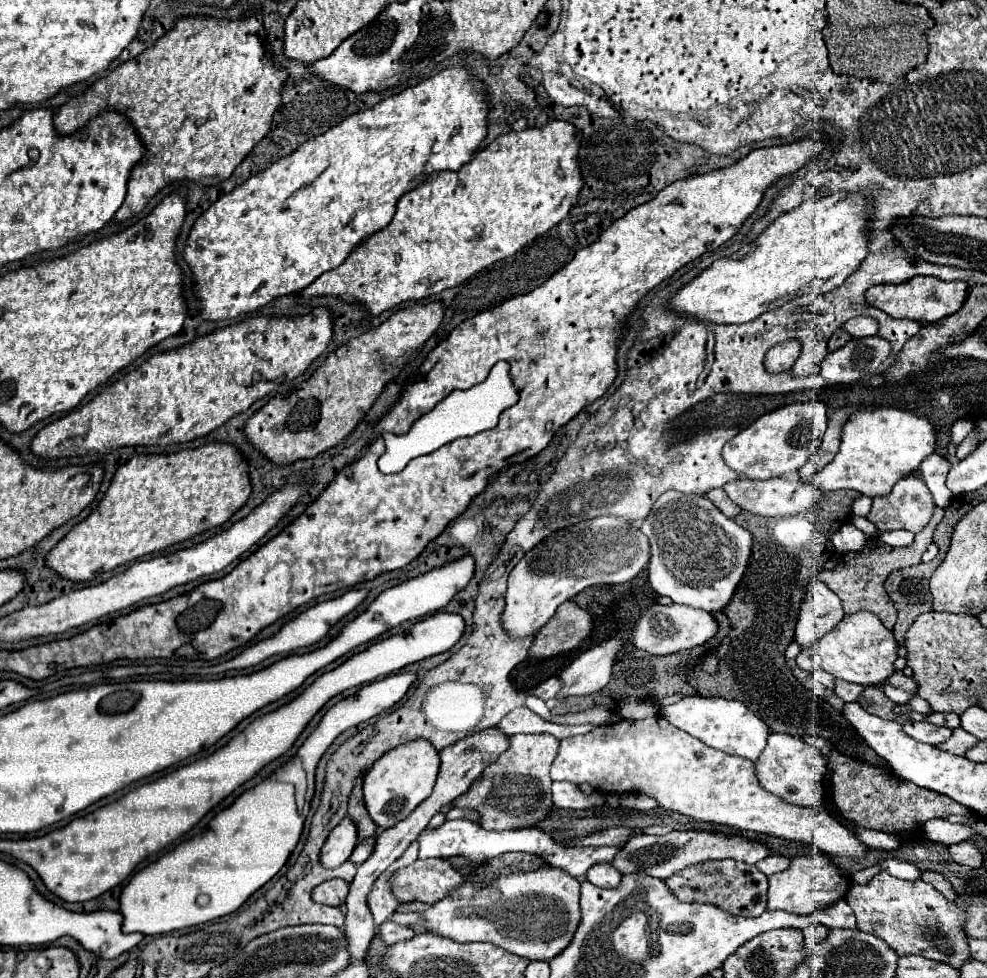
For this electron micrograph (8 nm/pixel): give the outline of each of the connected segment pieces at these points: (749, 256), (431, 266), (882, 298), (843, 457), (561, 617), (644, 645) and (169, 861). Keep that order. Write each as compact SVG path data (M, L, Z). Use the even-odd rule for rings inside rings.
M839 191L817 201L807 201L793 211L775 219L753 243L741 247L731 257L715 261L689 285L685 285L669 303L671 309L685 313L689 317L711 321L711 323L747 323L761 313L773 311L787 301L807 295L807 293L827 293L859 269L859 265L869 255L869 243L873 239L873 197Z
M551 121L543 127L533 127L533 129L523 129L523 131L511 131L511 133L505 133L505 135L499 135L491 145L487 145L483 151L479 151L477 155L473 155L473 159L463 165L459 171L441 171L441 173L433 173L429 175L423 183L419 183L415 189L407 191L401 195L401 199L397 201L397 211L395 211L395 217L391 219L391 223L387 227L383 227L381 231L369 235L369 239L365 237L351 253L349 257L333 271L327 271L323 273L319 279L313 281L313 285L305 287L305 291L301 291L305 297L311 297L311 295L339 295L343 297L345 301L359 301L363 303L373 315L379 315L387 309L393 309L397 307L399 303L405 303L405 301L417 301L417 299L425 299L429 295L437 295L441 293L443 289L449 289L449 287L455 287L455 285L461 285L465 279L473 277L475 273L479 273L481 269L489 267L491 263L499 261L499 259L505 259L509 255L513 255L517 249L521 249L521 233L547 233L551 227L555 227L559 221L563 221L571 207L575 205L577 201L577 195L583 187L583 175L581 175L581 167L579 167L579 147L581 147L581 139L579 139L579 131L567 123L567 121Z
M913 277L901 285L875 285L867 291L867 303L885 311L895 319L913 319L919 323L933 323L947 315L957 313L967 301L969 283L941 281L937 277Z
M899 407L859 409L841 429L841 447L831 465L807 481L823 491L853 489L867 497L889 495L899 479L915 473L921 461L935 451L935 441L935 425L923 415Z
M565 601L541 627L529 647L531 659L549 659L575 649L591 633L591 617L575 603Z
M655 603L637 621L635 631L633 631L633 643L635 643L635 647L639 647L651 655L669 655L669 653L679 653L679 651L687 651L697 645L703 645L705 641L715 637L717 631L719 631L719 627L711 613L705 613L701 609L691 609L685 605L663 607L659 603Z
M317 729L303 743L299 759L307 773L303 811L297 809L295 787L291 783L277 781L275 777L269 777L239 795L231 807L219 811L211 819L205 833L179 843L161 859L131 877L119 897L123 931L163 935L219 919L237 911L259 887L277 875L301 837L307 809L315 793ZM201 895L209 897L205 905L199 903Z

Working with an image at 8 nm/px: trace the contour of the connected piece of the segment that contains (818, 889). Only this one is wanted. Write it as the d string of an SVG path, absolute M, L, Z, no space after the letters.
M797 855L791 859L789 869L783 873L769 877L769 893L767 907L781 909L793 915L811 915L817 909L827 909L835 905L839 899L847 895L851 889L851 879L839 873L839 869L829 861L829 857L807 857Z

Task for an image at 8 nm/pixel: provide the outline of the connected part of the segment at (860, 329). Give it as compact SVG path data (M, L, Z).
M853 317L845 321L843 329L851 337L873 337L877 335L877 321L873 317Z

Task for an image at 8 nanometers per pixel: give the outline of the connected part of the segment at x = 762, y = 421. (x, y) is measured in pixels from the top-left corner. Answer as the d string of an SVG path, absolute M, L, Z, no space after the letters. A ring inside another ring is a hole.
M821 401L793 403L771 411L735 435L723 447L727 467L745 479L771 479L799 471L801 465L817 451L827 429L827 407Z

